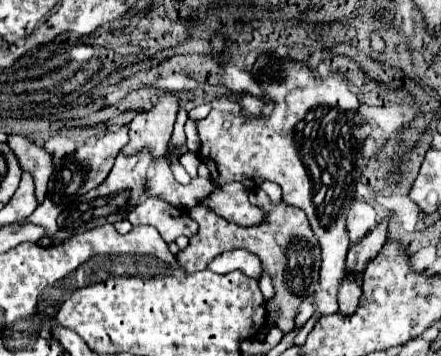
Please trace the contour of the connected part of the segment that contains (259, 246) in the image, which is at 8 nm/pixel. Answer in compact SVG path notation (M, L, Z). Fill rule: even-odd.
M254 189L250 193L250 201L264 209L264 223L256 227L240 227L234 225L220 215L214 215L210 207L204 203L198 203L188 213L190 217L200 225L198 235L190 237L190 243L184 251L178 253L178 263L182 263L190 273L206 269L208 263L218 257L218 253L230 251L230 249L248 249L254 251L262 259L264 271L268 271L274 277L274 291L276 291L276 303L268 305L268 309L278 309L276 323L282 333L290 333L294 329L294 319L298 313L300 303L304 297L314 295L314 289L318 285L318 269L320 269L320 245L316 235L310 229L310 223L306 219L306 213L298 207L286 205L286 203L270 203L266 193L262 189Z

